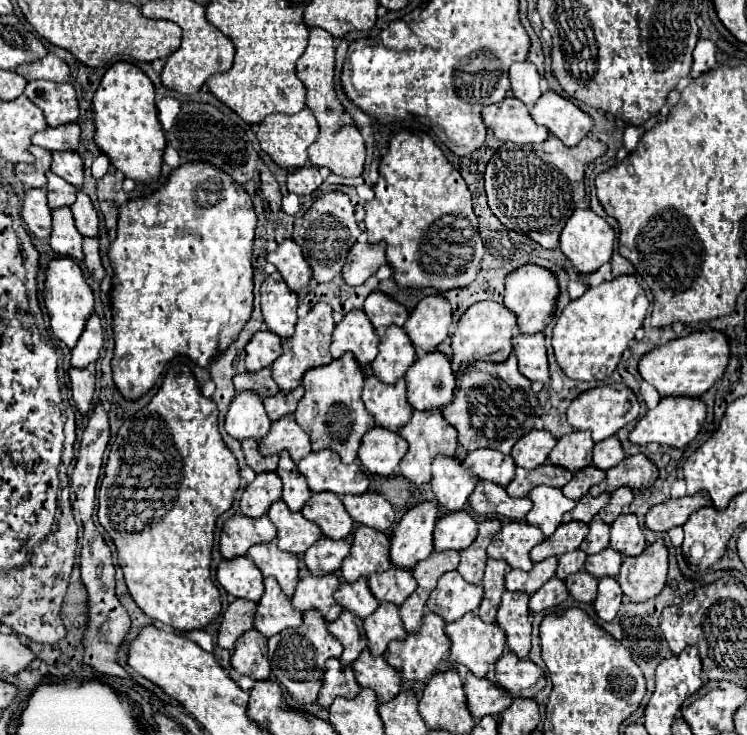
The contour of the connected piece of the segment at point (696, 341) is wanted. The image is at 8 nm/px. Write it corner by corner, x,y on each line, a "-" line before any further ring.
706,329
706,331
694,331
686,337
672,339
666,345
654,347
646,355
642,355
638,363
638,371
642,379
646,379
650,385
658,389
662,397
666,395
700,397
710,387
714,387
716,381
724,377
728,361
730,361
728,337
722,331

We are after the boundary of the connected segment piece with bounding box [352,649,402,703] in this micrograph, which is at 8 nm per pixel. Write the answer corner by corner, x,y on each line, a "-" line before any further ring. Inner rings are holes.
362,651
360,657
352,663
356,681
360,687
370,687
376,691
378,701
386,703
398,695
402,689
400,675
388,667
388,661
384,657
374,657
370,651

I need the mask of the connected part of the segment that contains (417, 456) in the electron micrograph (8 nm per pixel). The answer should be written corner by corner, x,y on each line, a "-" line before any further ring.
440,409
414,411
412,419
400,429
400,435
410,445
408,453
400,461
400,473
406,479
410,479
412,483
416,483
416,485
422,485
422,483
430,481
430,465
432,465
432,461
434,461
436,455
440,455
440,453
454,455
454,449
458,445
458,441
456,441
456,429
452,429
452,425
442,419
442,411

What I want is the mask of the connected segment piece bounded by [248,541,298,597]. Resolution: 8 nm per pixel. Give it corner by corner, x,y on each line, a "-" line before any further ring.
272,541
272,543
258,543
256,547
250,547
248,557
258,565
264,577
272,575
288,597
294,593
294,587
298,583
298,557
296,555
288,551
280,551
276,543

